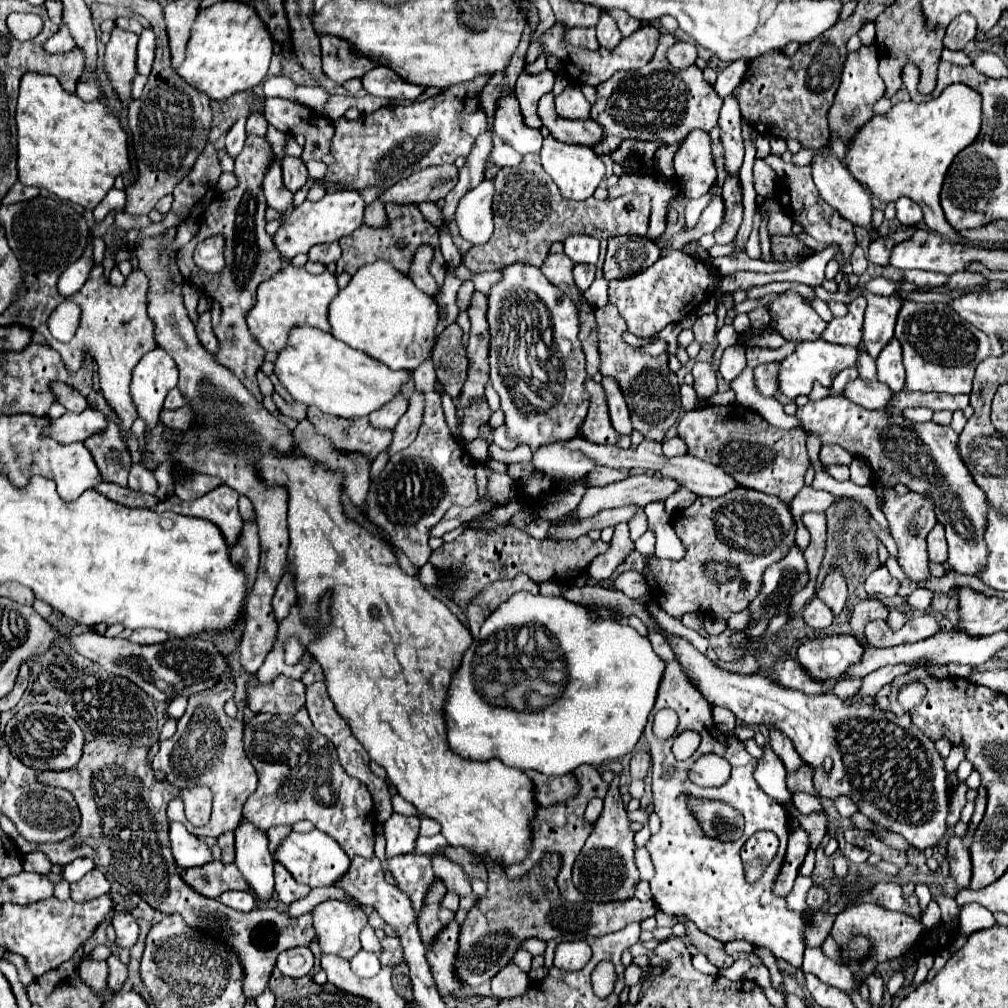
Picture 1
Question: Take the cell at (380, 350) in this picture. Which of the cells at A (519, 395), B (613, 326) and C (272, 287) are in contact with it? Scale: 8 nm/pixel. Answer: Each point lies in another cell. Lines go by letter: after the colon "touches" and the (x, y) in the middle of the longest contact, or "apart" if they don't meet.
A: apart
B: apart
C: touches (328, 311)

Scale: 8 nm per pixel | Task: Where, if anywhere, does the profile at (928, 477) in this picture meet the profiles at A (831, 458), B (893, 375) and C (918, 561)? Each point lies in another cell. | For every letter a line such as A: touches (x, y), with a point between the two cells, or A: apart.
A: touches (841, 446)
B: apart
C: touches (931, 498)

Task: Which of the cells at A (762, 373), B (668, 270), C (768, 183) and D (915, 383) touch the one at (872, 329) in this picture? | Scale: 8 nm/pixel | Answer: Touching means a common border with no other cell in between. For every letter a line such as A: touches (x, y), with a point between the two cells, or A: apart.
A: apart
B: apart
C: apart
D: touches (896, 317)

